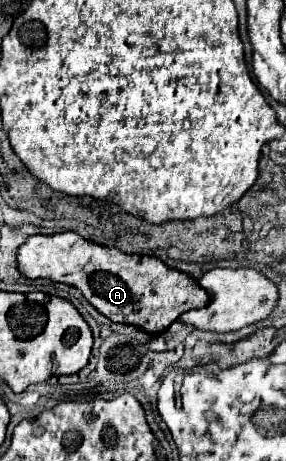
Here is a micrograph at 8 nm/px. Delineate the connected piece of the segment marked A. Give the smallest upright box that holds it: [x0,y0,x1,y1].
[16,233,208,333]

